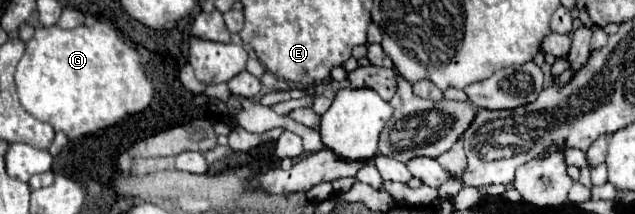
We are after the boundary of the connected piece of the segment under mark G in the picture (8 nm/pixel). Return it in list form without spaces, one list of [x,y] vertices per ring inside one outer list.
[[[94,23],[92,27],[76,27],[64,31],[60,27],[38,29],[26,43],[26,53],[16,69],[16,89],[24,109],[40,121],[50,123],[56,131],[64,131],[70,139],[96,133],[118,123],[126,115],[144,111],[154,95],[152,83],[140,67],[138,51],[128,45],[112,23]]]

